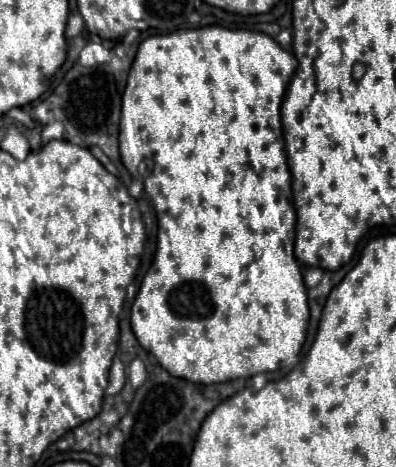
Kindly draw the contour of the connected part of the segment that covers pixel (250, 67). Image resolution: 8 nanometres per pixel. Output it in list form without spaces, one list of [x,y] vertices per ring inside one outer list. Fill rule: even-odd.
[[[206,26],[198,30],[178,30],[174,34],[150,36],[146,38],[134,64],[130,68],[128,84],[122,96],[122,118],[120,118],[120,156],[124,166],[134,178],[144,182],[144,190],[150,196],[156,218],[158,218],[158,246],[152,266],[148,268],[140,292],[132,304],[132,330],[140,346],[152,352],[162,368],[172,376],[190,380],[194,384],[218,384],[236,378],[250,378],[260,372],[274,372],[286,360],[298,356],[302,350],[306,328],[308,328],[308,296],[306,284],[298,260],[294,258],[294,238],[296,238],[296,210],[292,202],[292,176],[288,170],[288,158],[284,150],[284,132],[280,120],[280,104],[284,92],[298,68],[296,58],[282,50],[280,44],[260,32],[248,30],[226,30],[220,26]],[[148,162],[150,170],[144,172],[140,166]]]

